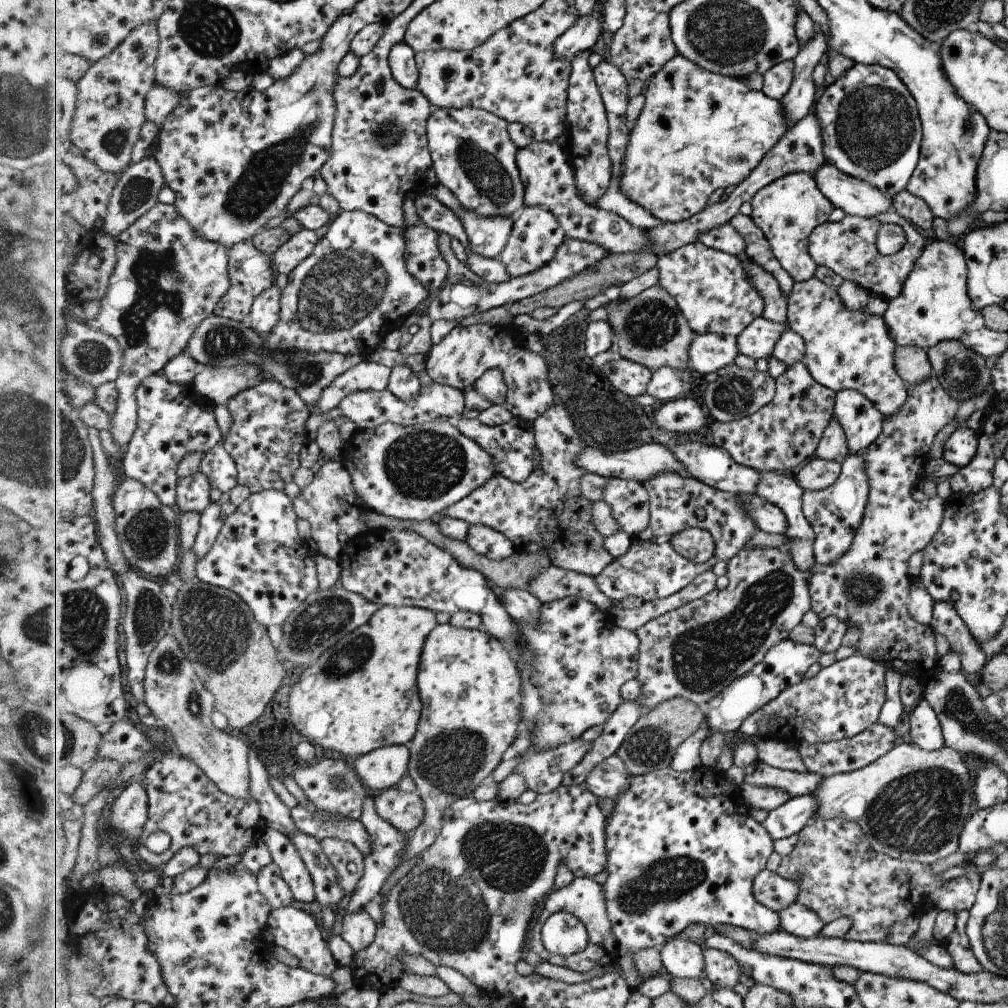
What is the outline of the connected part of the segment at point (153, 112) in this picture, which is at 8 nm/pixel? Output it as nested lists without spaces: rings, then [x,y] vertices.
[[[161,85],[153,86],[146,96],[146,117],[149,121],[162,128],[165,120],[179,106],[182,98],[182,93]]]

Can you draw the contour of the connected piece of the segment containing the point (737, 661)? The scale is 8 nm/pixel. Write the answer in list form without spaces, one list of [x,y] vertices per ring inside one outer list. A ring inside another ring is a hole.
[[[761,547],[758,549],[743,549],[737,556],[734,556],[727,562],[727,575],[730,578],[730,583],[727,588],[717,588],[707,594],[707,596],[687,603],[677,610],[669,611],[667,614],[654,618],[645,624],[645,626],[636,630],[637,636],[640,637],[640,665],[636,678],[642,682],[642,693],[637,701],[645,705],[647,711],[675,697],[683,697],[692,700],[695,704],[705,707],[706,704],[711,703],[712,700],[715,699],[717,695],[720,695],[734,680],[752,671],[757,664],[763,662],[765,655],[767,655],[769,650],[775,647],[777,643],[789,639],[796,626],[801,624],[803,616],[805,616],[809,610],[812,610],[810,582],[804,572],[798,568],[796,562],[793,560],[793,555],[789,553],[786,548]]]

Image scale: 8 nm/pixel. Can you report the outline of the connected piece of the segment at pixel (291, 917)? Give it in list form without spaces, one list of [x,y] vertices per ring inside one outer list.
[[[290,905],[273,910],[268,922],[267,935],[275,945],[282,946],[292,952],[301,961],[303,967],[315,974],[331,977],[339,968],[327,940],[323,938],[321,930],[319,930],[319,924],[315,922],[315,918],[311,914],[307,914],[303,910]]]

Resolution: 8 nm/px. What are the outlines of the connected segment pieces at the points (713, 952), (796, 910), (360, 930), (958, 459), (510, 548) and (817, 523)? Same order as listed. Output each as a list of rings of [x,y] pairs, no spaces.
[[[706,947],[704,959],[709,986],[732,989],[739,982],[747,982],[739,961],[729,951]]]
[[[799,902],[792,904],[780,913],[782,930],[796,934],[798,937],[810,939],[817,937],[824,921],[817,916],[813,909]]]
[[[365,911],[343,916],[341,937],[355,952],[368,949],[377,938],[379,925]]]
[[[957,426],[944,442],[941,460],[958,469],[967,466],[977,450],[979,436],[966,426]]]
[[[471,525],[466,541],[473,551],[496,561],[509,558],[516,552],[513,542],[505,534],[487,525]]]
[[[860,454],[847,455],[840,464],[838,479],[827,488],[804,491],[804,513],[813,525],[814,562],[822,565],[834,563],[847,552],[856,528],[859,526],[868,497],[867,477],[862,469]]]

